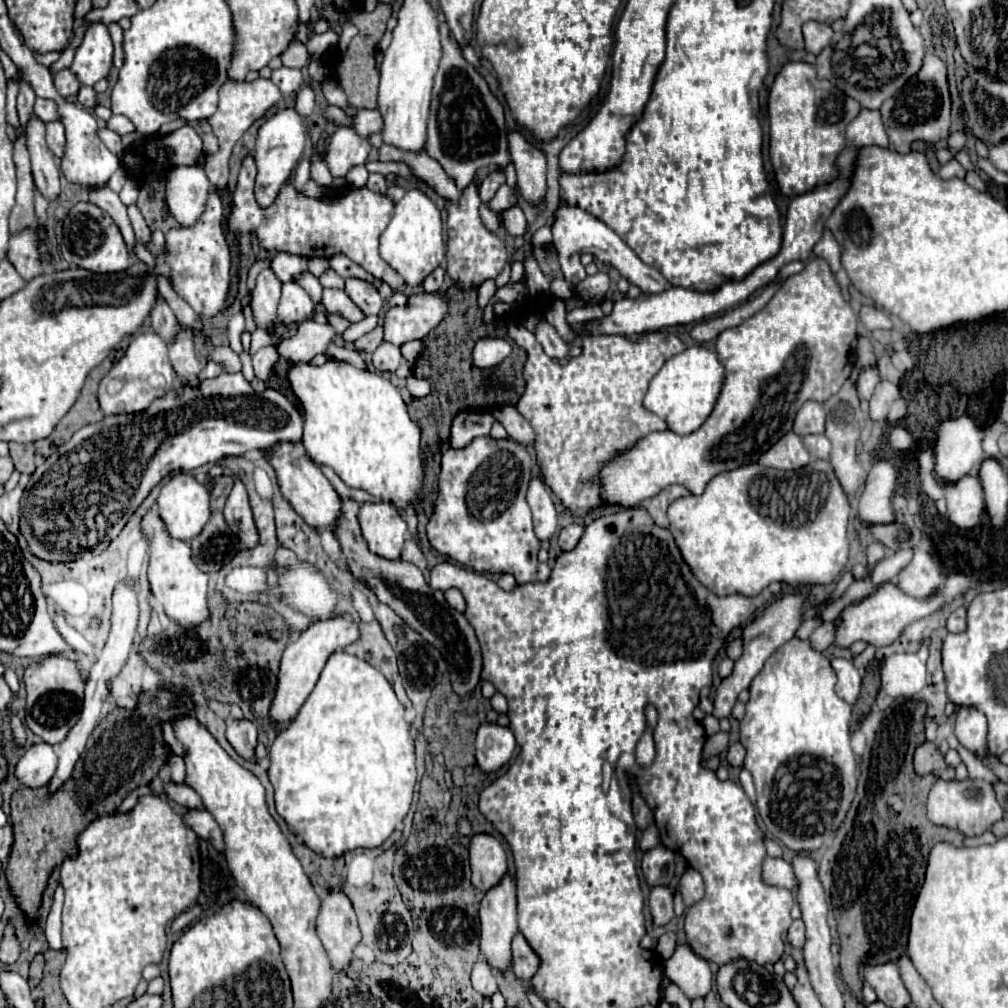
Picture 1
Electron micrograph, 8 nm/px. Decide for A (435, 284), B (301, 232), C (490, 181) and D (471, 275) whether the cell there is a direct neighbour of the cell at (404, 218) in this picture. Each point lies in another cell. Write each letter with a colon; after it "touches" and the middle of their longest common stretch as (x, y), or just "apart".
A: touches (431, 272)
B: touches (381, 254)
C: apart
D: touches (445, 253)

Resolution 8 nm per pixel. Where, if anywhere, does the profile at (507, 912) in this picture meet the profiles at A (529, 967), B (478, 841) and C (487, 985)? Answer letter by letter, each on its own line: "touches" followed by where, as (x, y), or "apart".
A: touches (511, 949)
B: touches (496, 885)
C: touches (487, 964)

